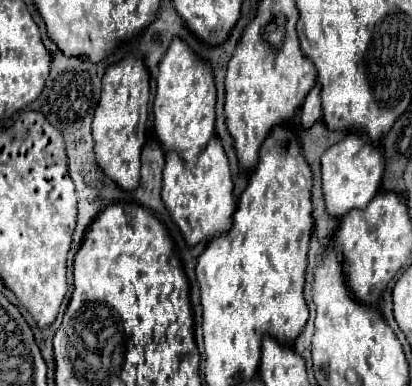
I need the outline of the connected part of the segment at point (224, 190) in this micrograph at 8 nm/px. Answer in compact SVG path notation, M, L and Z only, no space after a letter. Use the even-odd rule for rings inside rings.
M215 135L207 149L199 155L195 165L187 165L179 153L167 151L165 153L165 167L163 167L163 201L169 209L173 221L181 229L183 237L189 245L197 245L201 241L207 241L215 235L221 235L229 231L231 217L235 211L235 199L233 199L233 181L231 181L231 169L229 161L223 149L221 139Z

